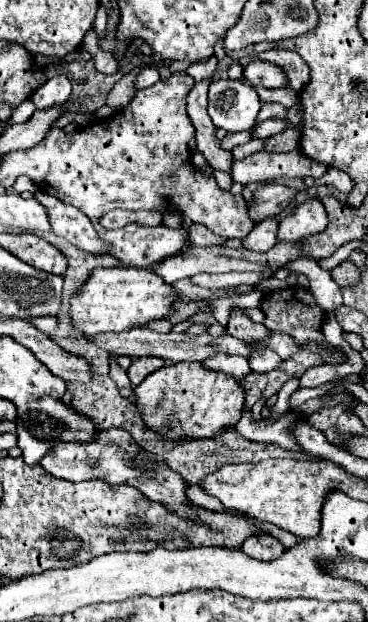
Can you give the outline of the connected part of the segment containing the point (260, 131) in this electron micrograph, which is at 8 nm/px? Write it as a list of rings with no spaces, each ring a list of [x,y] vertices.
[[[266,120],[266,122],[260,122],[254,130],[252,130],[252,138],[270,138],[278,132],[282,132],[286,128],[286,120]]]

